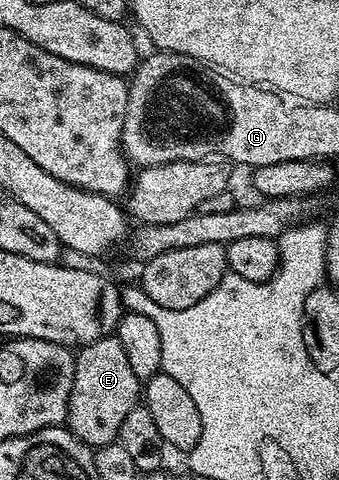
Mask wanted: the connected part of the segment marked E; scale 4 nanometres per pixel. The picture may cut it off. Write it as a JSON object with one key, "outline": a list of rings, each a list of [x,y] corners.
{"outline":[[[106,337],[88,343],[76,352],[75,381],[71,385],[67,426],[75,438],[94,449],[117,442],[119,425],[123,417],[139,405],[143,395],[143,383],[135,377],[123,345],[116,337]]]}

